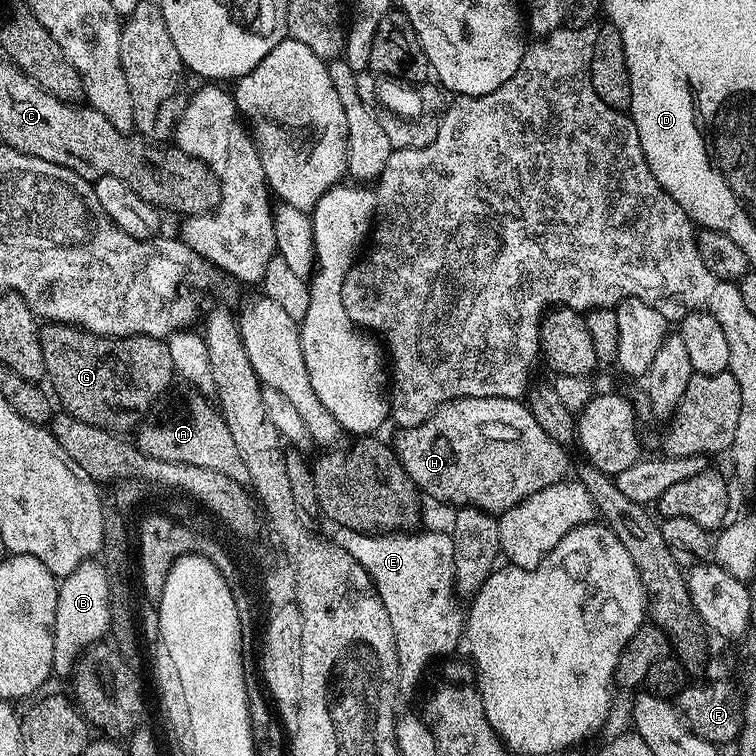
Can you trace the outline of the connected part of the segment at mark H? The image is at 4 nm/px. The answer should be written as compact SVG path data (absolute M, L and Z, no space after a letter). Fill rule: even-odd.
M463 396L448 400L418 426L405 428L399 434L401 436L394 440L394 447L408 477L425 497L433 496L451 506L481 508L484 512L502 514L518 502L530 498L530 494L551 484L561 483L569 475L567 450L556 441L559 439L550 434L549 429L538 426L523 399Z

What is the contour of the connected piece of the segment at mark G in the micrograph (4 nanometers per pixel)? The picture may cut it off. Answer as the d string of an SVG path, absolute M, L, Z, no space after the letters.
M48 322L41 327L40 330L40 345L42 346L42 362L44 363L44 370L46 373L47 383L52 383L52 388L56 391L55 399L58 401L60 399L60 404L65 413L67 415L73 416L74 418L78 418L82 422L86 422L87 424L93 424L94 426L98 426L99 428L107 428L109 430L121 430L120 428L129 428L129 430L135 429L137 425L139 425L140 421L144 419L145 416L148 415L153 404L156 403L157 400L161 399L173 387L172 380L174 381L174 362L170 362L170 350L168 349L167 343L164 340L159 340L158 338L154 338L153 336L95 336L92 332L85 332L83 328L75 325L75 324L61 324L59 322Z

